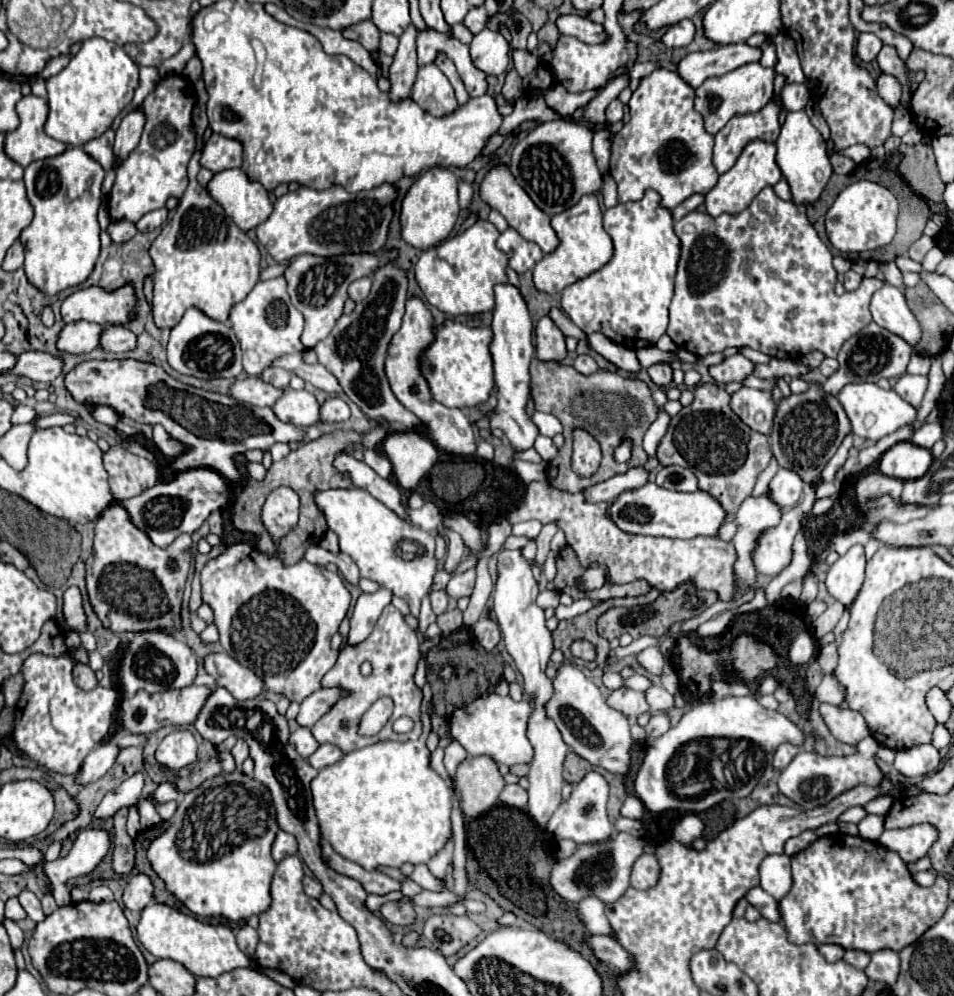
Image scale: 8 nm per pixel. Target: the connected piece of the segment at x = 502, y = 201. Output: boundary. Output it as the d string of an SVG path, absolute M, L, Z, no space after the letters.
M493 167L487 173L485 181L481 183L481 197L483 197L483 201L487 201L493 209L497 209L507 219L507 223L509 223L511 229L515 229L521 237L525 237L529 241L535 241L545 255L549 255L551 251L555 251L555 247L559 245L559 237L557 237L557 233L551 227L551 217L545 215L531 201L531 197L515 183L515 179L513 179L513 175L509 173L507 167Z

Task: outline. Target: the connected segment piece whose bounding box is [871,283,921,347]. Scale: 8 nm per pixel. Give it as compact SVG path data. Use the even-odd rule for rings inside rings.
M885 283L871 299L871 315L877 325L899 335L911 347L921 341L921 325L911 313L901 289Z

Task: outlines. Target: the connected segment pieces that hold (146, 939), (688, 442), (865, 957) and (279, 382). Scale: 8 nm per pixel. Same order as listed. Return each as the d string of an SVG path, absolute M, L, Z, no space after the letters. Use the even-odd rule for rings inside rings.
M151 901L141 911L137 937L141 945L157 959L173 959L185 965L195 977L219 977L221 973L233 971L237 967L251 967L247 955L237 947L235 935L227 925L197 921L195 917L185 915L165 903Z
M701 383L695 387L695 399L671 417L669 429L657 447L657 459L663 467L681 465L693 471L699 489L721 503L727 513L737 513L741 501L751 495L759 473L771 461L769 439L753 433L729 407L731 395L723 385Z
M845 951L845 957L843 957L845 963L853 965L859 971L863 971L869 965L869 959L871 959L871 955L865 951Z
M269 367L265 369L265 373L261 375L261 379L277 389L285 389L289 385L289 379L291 379L291 373L285 371L285 369L279 369L279 367Z

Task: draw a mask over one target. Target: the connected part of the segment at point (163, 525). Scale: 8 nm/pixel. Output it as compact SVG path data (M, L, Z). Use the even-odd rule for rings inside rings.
M189 469L183 473L175 473L171 479L159 479L153 489L145 489L137 497L129 497L125 501L113 499L113 503L121 505L133 525L141 529L157 547L167 547L181 533L193 533L201 527L201 523L209 517L211 511L221 509L231 499L231 491L227 481L213 469Z

